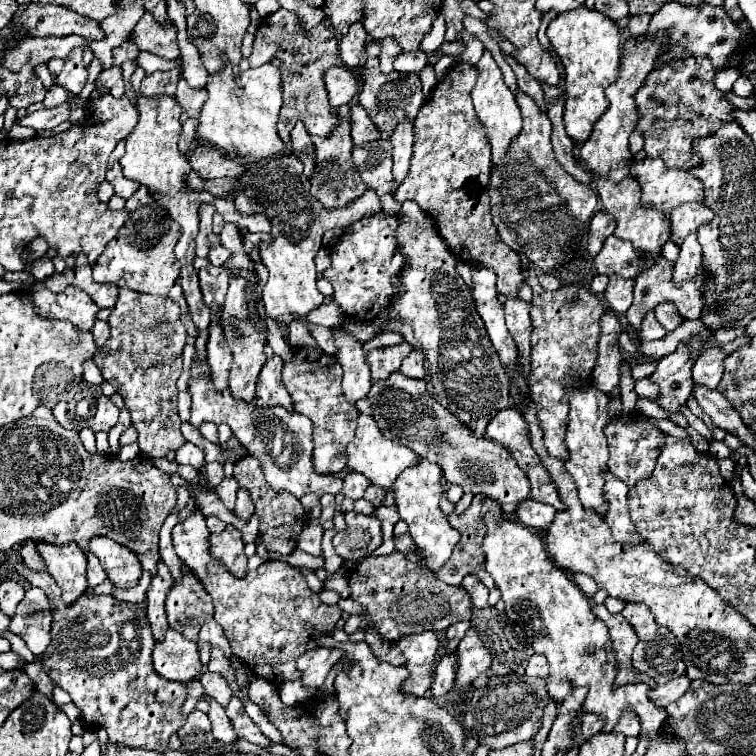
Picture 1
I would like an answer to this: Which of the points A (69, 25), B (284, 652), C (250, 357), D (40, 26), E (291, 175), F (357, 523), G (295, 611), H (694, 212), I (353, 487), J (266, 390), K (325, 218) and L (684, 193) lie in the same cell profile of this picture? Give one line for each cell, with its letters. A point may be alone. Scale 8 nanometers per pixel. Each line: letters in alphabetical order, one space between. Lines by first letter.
A D
B G
C
E K
F
H
I
J
L

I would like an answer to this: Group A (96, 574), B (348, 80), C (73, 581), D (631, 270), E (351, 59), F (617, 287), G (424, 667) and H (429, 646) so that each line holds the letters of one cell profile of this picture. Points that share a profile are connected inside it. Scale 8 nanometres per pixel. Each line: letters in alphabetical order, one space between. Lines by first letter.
A
B
C
D
E
F
G H

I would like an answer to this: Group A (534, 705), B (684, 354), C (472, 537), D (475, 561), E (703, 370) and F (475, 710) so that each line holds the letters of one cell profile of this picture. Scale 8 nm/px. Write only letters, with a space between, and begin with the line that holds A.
A F
B
C D
E

